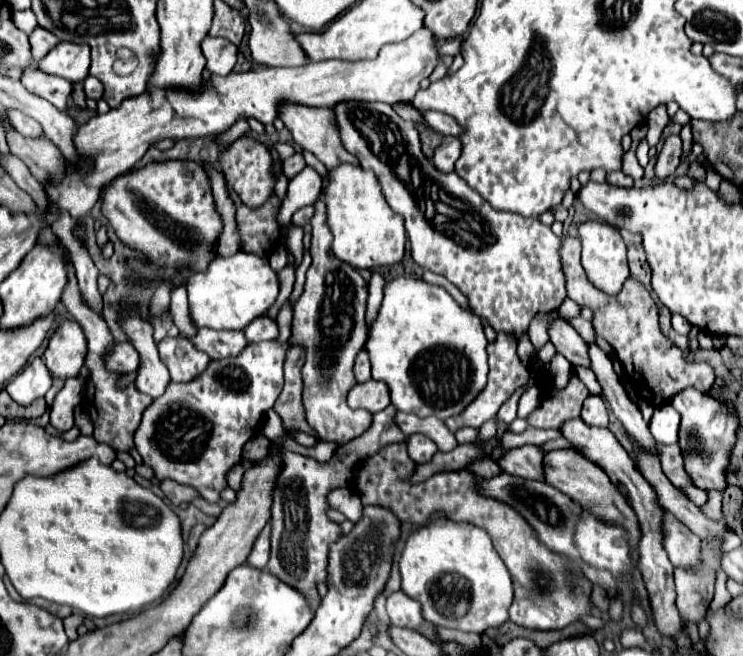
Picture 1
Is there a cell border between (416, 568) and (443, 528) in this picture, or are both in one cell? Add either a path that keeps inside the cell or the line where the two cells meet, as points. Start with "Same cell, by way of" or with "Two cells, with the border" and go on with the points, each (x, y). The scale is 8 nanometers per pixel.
Same cell, by way of (421, 570)

